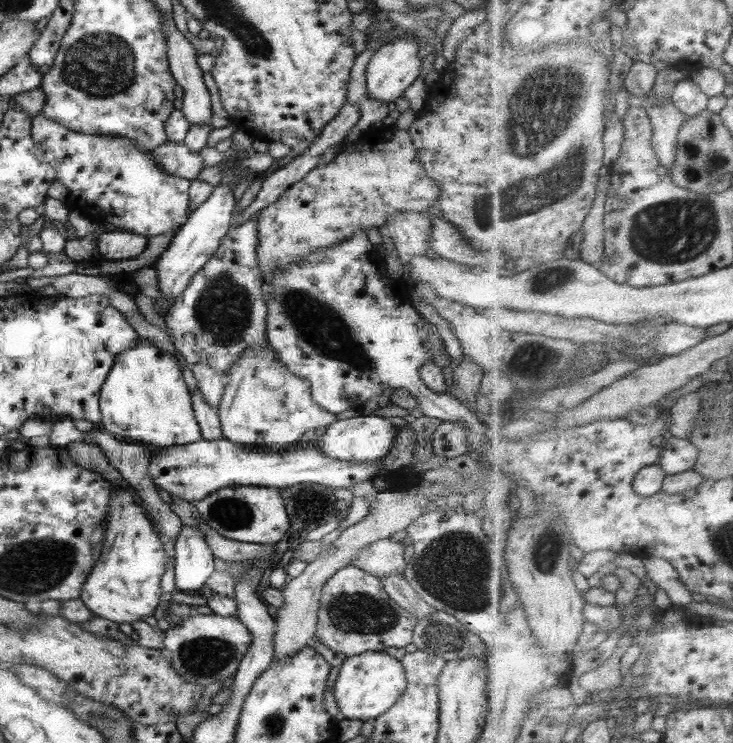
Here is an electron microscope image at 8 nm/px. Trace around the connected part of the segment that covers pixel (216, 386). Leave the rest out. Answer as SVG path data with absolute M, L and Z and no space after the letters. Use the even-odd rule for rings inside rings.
M203 362L194 363L189 369L194 373L194 378L197 380L197 389L206 399L206 404L210 404L212 408L218 408L222 394L224 394L226 377L220 374L219 370Z

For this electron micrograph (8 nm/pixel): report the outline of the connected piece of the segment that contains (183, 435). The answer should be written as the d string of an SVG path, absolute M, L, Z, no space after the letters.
M147 338L119 352L100 389L102 426L114 439L128 443L172 447L201 440L191 393L177 358Z

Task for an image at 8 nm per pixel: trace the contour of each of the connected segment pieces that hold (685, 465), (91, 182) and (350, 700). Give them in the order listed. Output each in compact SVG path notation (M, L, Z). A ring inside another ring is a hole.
M672 437L664 449L660 465L668 475L695 469L701 458L701 450L690 439Z
M42 113L31 118L31 137L43 150L44 158L56 170L55 180L59 180L69 190L66 204L79 210L82 216L93 223L114 224L120 231L141 234L146 238L172 233L173 236L186 222L188 212L190 181L168 174L153 157L151 151L145 151L136 141L126 137L109 137L79 133L61 125Z
M370 651L343 660L333 695L346 719L374 720L398 702L406 685L404 667L398 659L384 651Z

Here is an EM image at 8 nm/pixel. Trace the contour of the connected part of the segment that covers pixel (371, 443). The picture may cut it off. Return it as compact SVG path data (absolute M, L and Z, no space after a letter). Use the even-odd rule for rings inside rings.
M360 415L346 418L346 420L337 420L327 426L322 441L317 443L317 445L330 458L344 460L344 462L366 464L366 462L380 460L380 458L385 457L390 452L390 448L396 442L396 437L394 436L394 428L396 427L388 419L388 417L382 416Z

